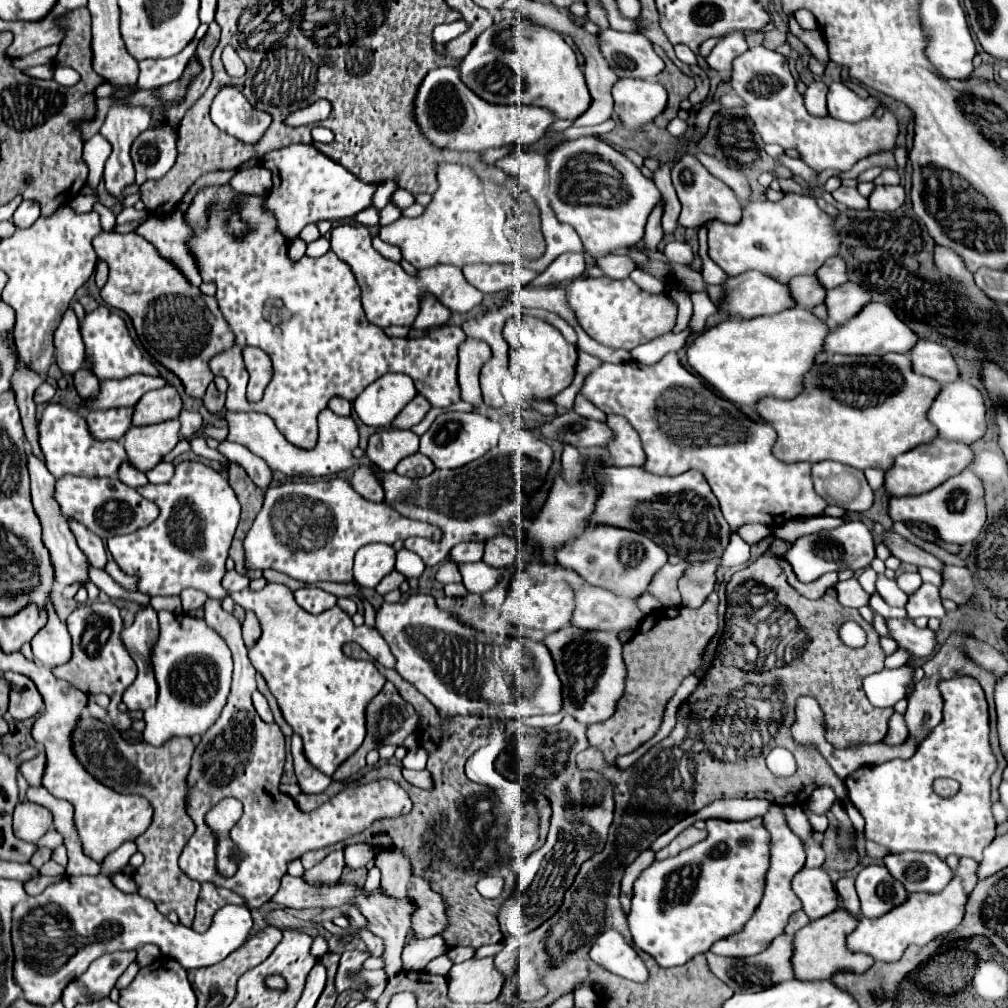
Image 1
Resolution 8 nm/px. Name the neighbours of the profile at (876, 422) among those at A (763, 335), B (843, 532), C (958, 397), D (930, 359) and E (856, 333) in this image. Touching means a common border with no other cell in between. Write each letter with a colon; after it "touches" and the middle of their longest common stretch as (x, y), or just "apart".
A: touches (793, 396)
B: apart
C: touches (928, 411)
D: touches (920, 373)
E: touches (869, 354)

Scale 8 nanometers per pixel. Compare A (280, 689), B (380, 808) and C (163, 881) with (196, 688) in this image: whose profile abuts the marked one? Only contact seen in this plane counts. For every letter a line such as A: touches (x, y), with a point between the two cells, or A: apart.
A: apart
B: touches (232, 669)
C: touches (165, 742)

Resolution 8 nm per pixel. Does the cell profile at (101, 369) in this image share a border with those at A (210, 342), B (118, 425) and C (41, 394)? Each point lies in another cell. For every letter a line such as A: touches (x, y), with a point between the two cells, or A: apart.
A: touches (148, 355)
B: apart
C: apart

